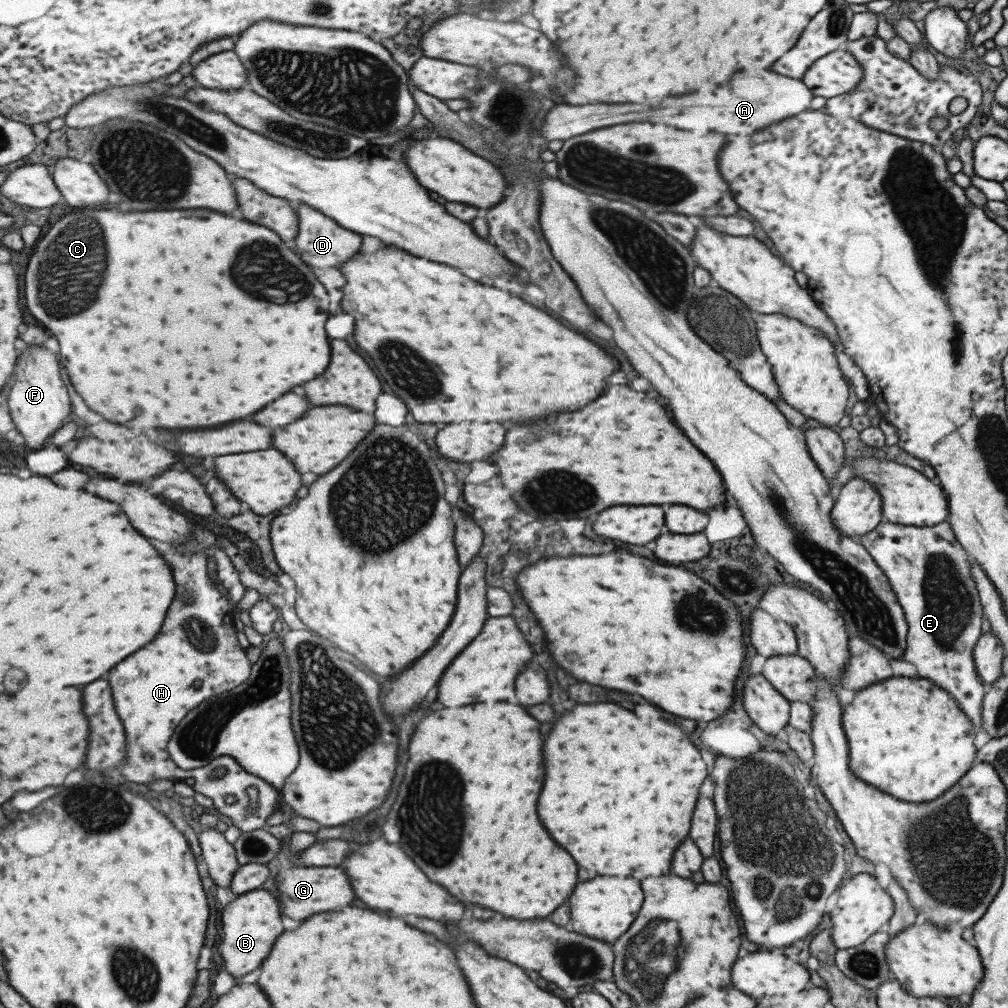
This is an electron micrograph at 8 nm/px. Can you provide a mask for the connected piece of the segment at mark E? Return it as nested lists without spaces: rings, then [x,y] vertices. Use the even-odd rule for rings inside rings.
[[[882,520],[873,530],[857,538],[857,541],[863,545],[877,568],[885,575],[902,608],[907,632],[906,645],[898,660],[909,662],[909,667],[914,666],[919,677],[932,680],[933,684],[945,689],[958,704],[961,712],[967,716],[973,728],[983,729],[980,710],[987,686],[978,679],[972,661],[972,650],[980,637],[982,610],[974,580],[968,573],[973,560],[955,540],[950,524],[945,521],[933,526],[912,527]]]

